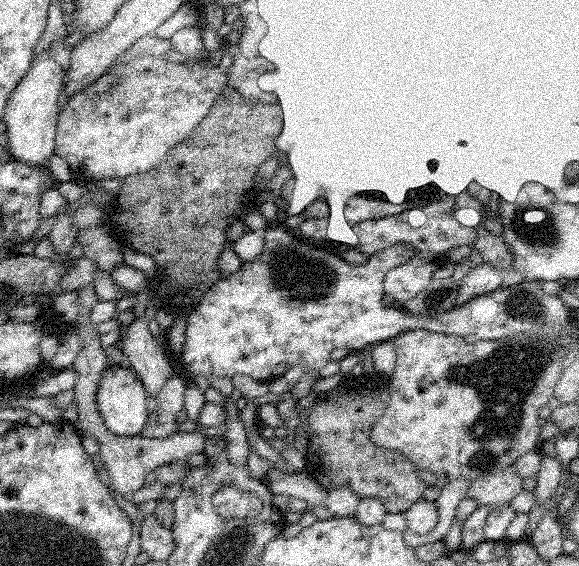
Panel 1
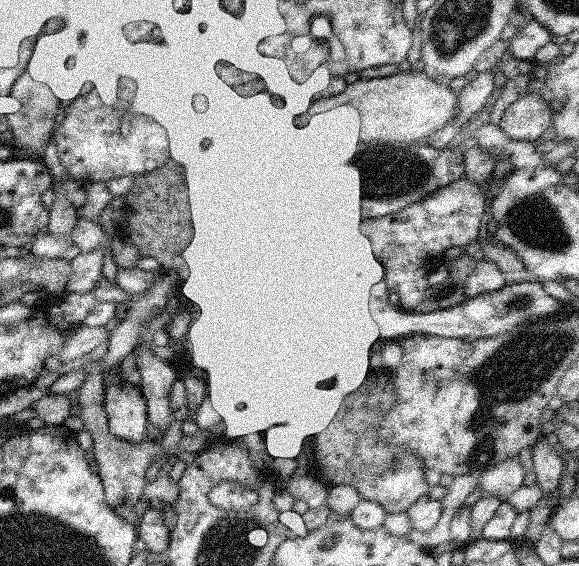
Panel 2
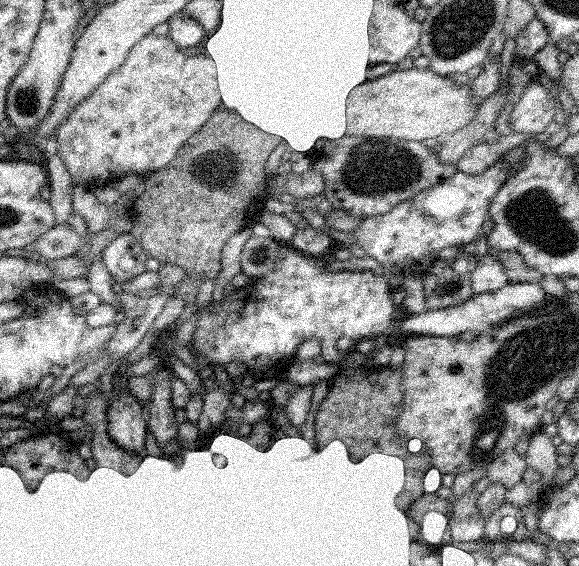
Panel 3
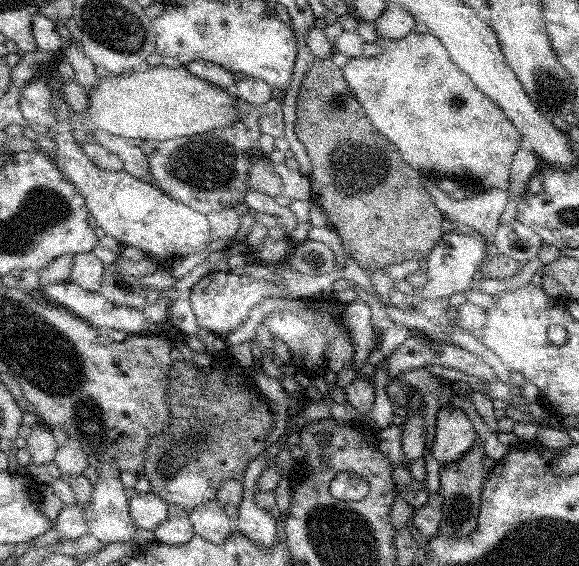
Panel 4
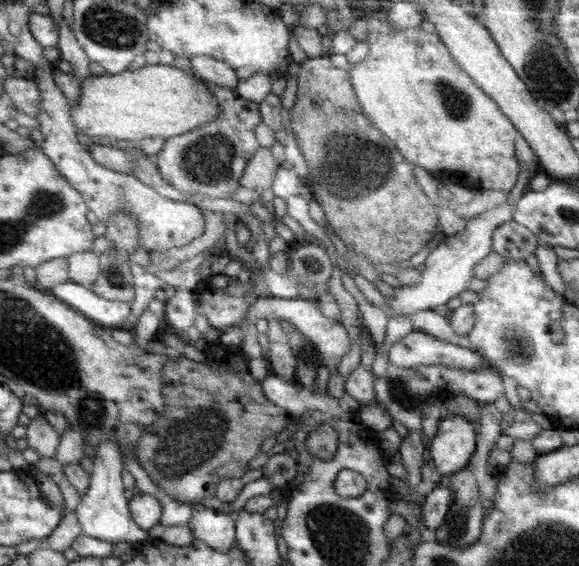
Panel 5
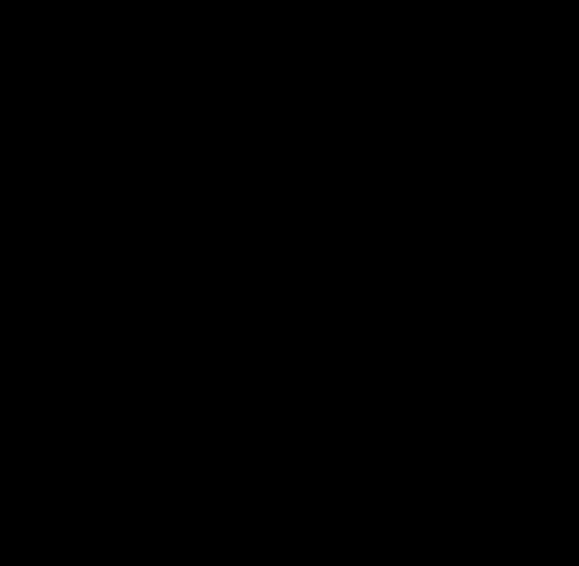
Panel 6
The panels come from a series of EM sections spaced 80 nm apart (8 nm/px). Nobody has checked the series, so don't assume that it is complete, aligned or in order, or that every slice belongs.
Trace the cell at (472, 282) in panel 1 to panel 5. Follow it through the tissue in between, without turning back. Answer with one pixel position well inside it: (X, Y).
(83, 268)

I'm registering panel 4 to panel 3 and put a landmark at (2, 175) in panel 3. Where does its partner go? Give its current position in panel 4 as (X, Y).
(576, 175)

